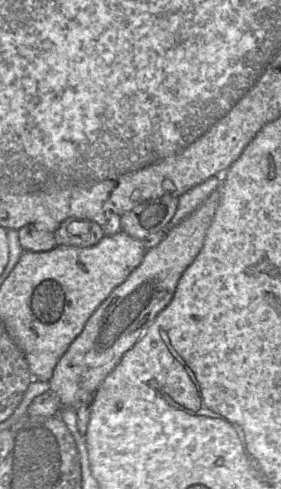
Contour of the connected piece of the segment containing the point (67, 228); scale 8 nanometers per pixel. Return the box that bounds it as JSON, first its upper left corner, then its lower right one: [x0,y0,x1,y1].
[53,219,104,247]

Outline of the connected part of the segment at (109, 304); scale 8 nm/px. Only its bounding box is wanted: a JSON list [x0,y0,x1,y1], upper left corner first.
[49,190,219,409]

